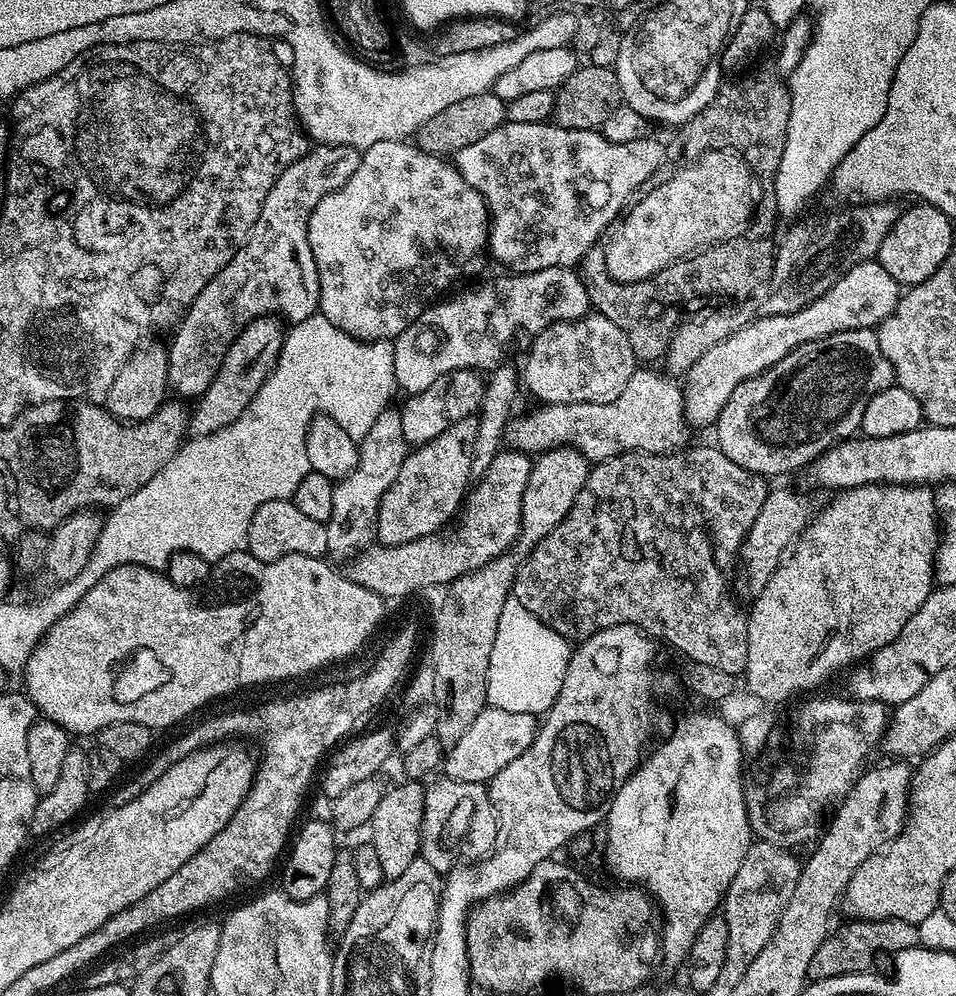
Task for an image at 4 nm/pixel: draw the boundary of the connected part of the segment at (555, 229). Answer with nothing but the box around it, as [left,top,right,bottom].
[454,122,666,274]

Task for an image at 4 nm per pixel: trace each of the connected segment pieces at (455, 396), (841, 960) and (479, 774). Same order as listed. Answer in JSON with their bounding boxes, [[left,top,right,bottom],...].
[[399,368,485,446],[808,918,920,980],[442,706,538,785]]

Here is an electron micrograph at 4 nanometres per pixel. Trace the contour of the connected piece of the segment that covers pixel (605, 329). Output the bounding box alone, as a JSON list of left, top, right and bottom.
[522,314,638,404]

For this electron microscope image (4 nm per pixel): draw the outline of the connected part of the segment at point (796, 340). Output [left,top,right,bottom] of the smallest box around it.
[683,259,901,429]

